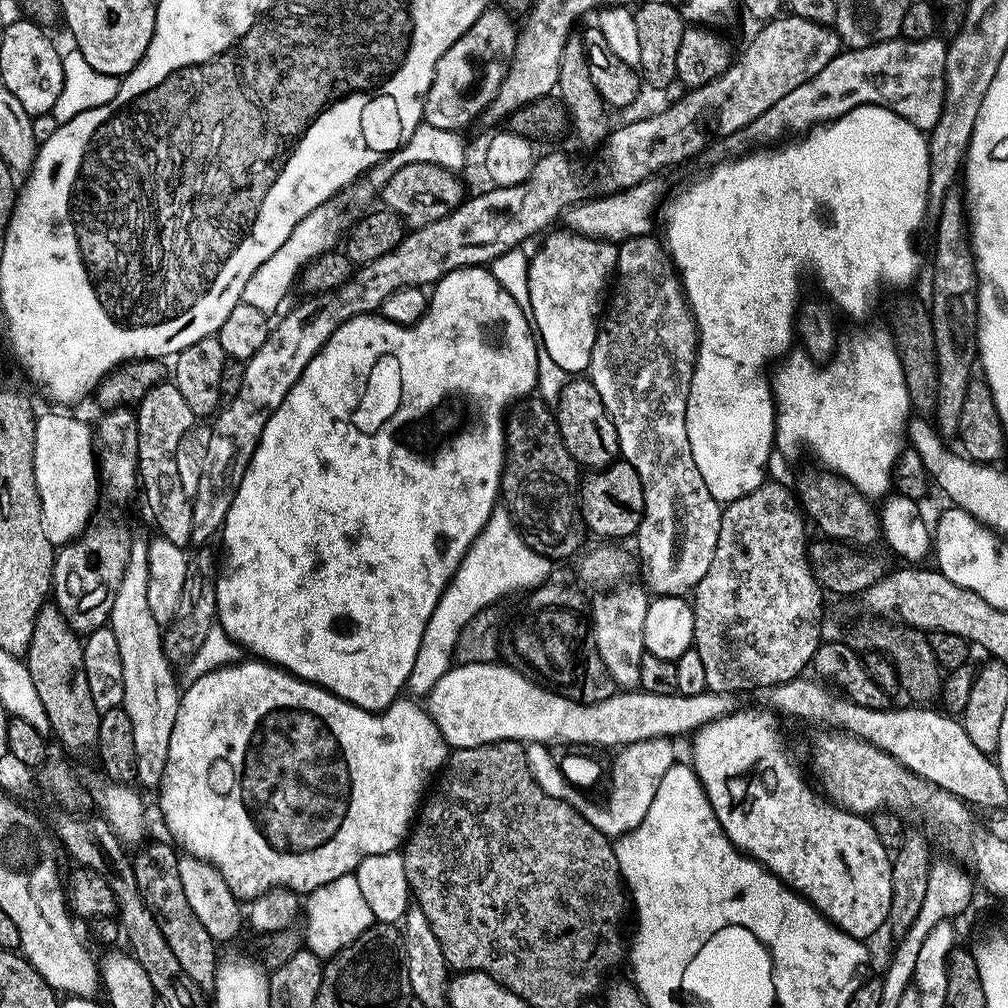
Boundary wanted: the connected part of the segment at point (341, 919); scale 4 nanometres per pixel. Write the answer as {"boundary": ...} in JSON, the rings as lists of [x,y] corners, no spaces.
{"boundary":[[[352,874],[334,878],[334,882],[326,882],[326,886],[318,886],[307,893],[302,908],[302,931],[306,948],[321,958],[335,957],[336,953],[341,952],[347,944],[354,943],[373,923],[370,906],[366,898],[362,898],[362,889]]]}

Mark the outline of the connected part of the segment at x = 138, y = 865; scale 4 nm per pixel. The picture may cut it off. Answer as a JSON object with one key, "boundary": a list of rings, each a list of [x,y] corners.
{"boundary":[[[149,841],[143,845],[133,857],[132,869],[138,890],[147,909],[154,914],[154,920],[167,945],[178,960],[179,966],[185,970],[190,979],[204,992],[211,991],[213,982],[216,981],[216,965],[218,963],[218,948],[216,941],[207,933],[198,916],[193,913],[190,902],[186,899],[186,892],[182,887],[182,880],[178,876],[179,855],[174,852],[171,843]]]}

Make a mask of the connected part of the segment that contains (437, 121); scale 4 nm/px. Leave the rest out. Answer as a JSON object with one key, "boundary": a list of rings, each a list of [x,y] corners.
{"boundary":[[[489,6],[472,26],[438,58],[430,90],[424,99],[423,123],[441,130],[457,131],[479,117],[498,94],[500,83],[512,62],[518,35],[517,25],[509,13]]]}

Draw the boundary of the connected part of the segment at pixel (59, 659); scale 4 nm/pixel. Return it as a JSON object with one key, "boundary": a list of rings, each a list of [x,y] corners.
{"boundary":[[[55,606],[41,607],[34,622],[34,634],[26,653],[30,678],[34,678],[34,690],[46,706],[51,735],[60,739],[64,748],[72,752],[91,749],[98,738],[100,712],[90,698],[90,682],[86,682],[86,662],[81,637],[66,622]]]}

